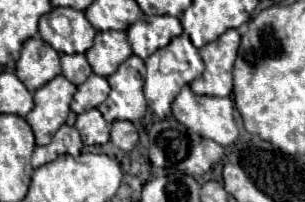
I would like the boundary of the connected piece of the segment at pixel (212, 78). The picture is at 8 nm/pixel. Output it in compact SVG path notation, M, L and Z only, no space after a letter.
M228 30L218 40L200 48L200 56L206 64L206 70L198 80L190 84L194 94L206 94L206 96L232 94L232 68L238 46L240 46L240 34L236 30Z

